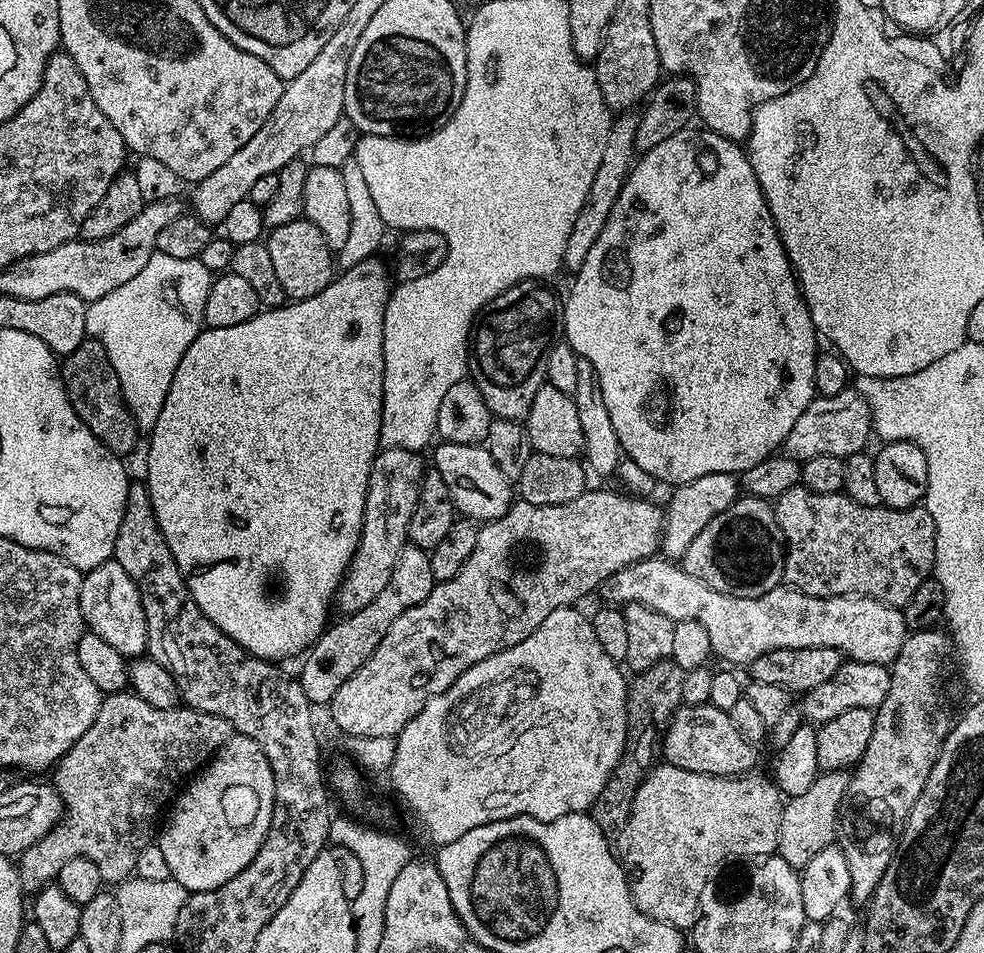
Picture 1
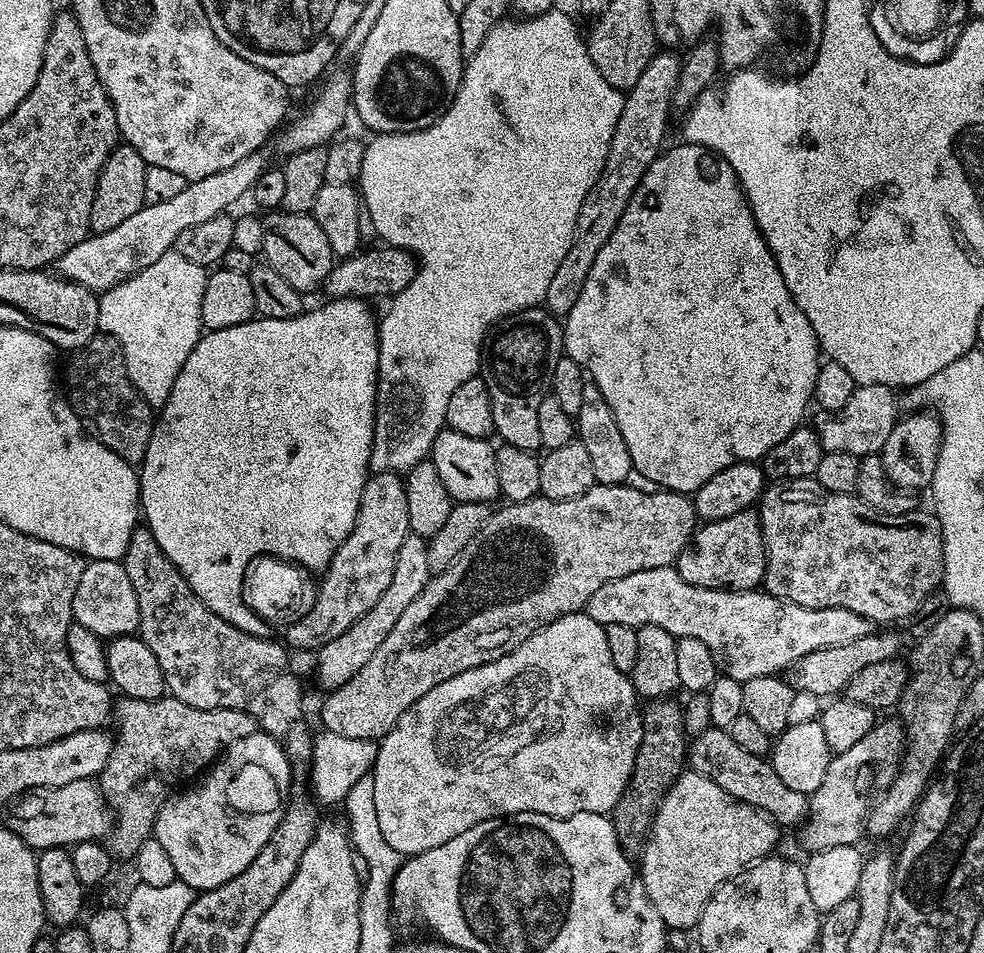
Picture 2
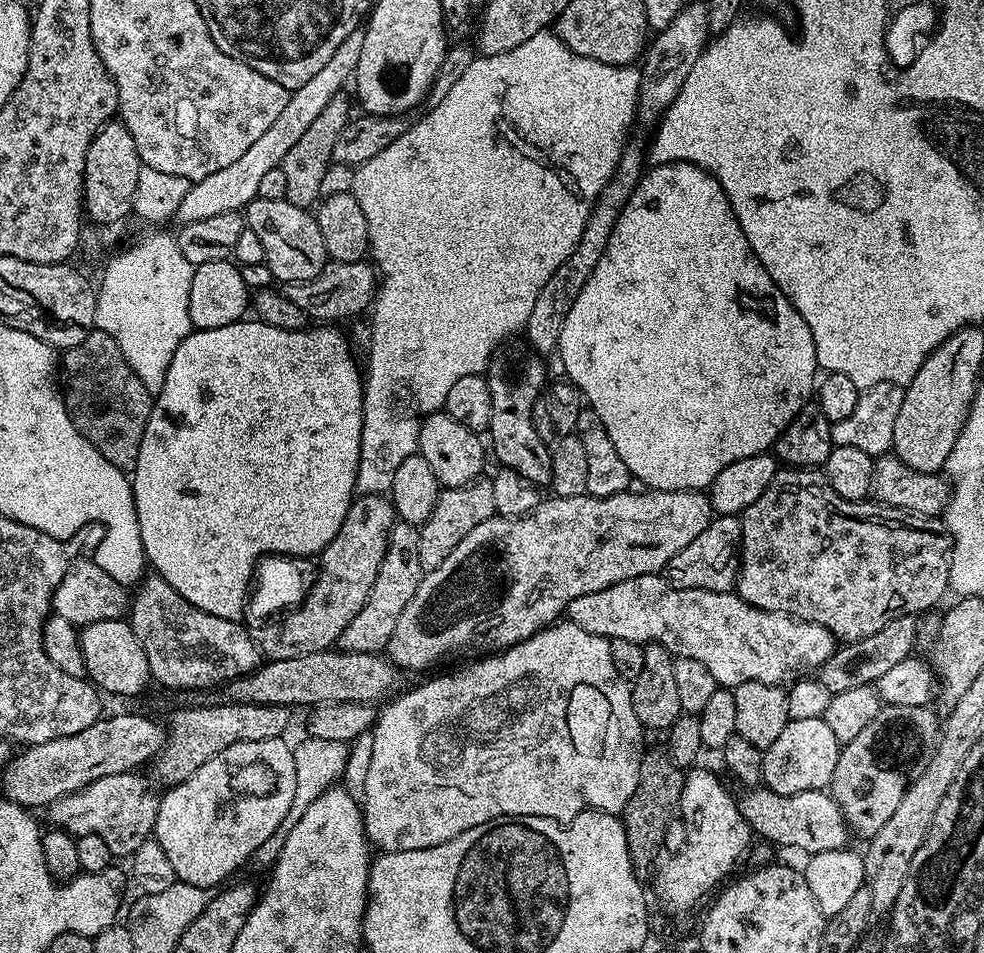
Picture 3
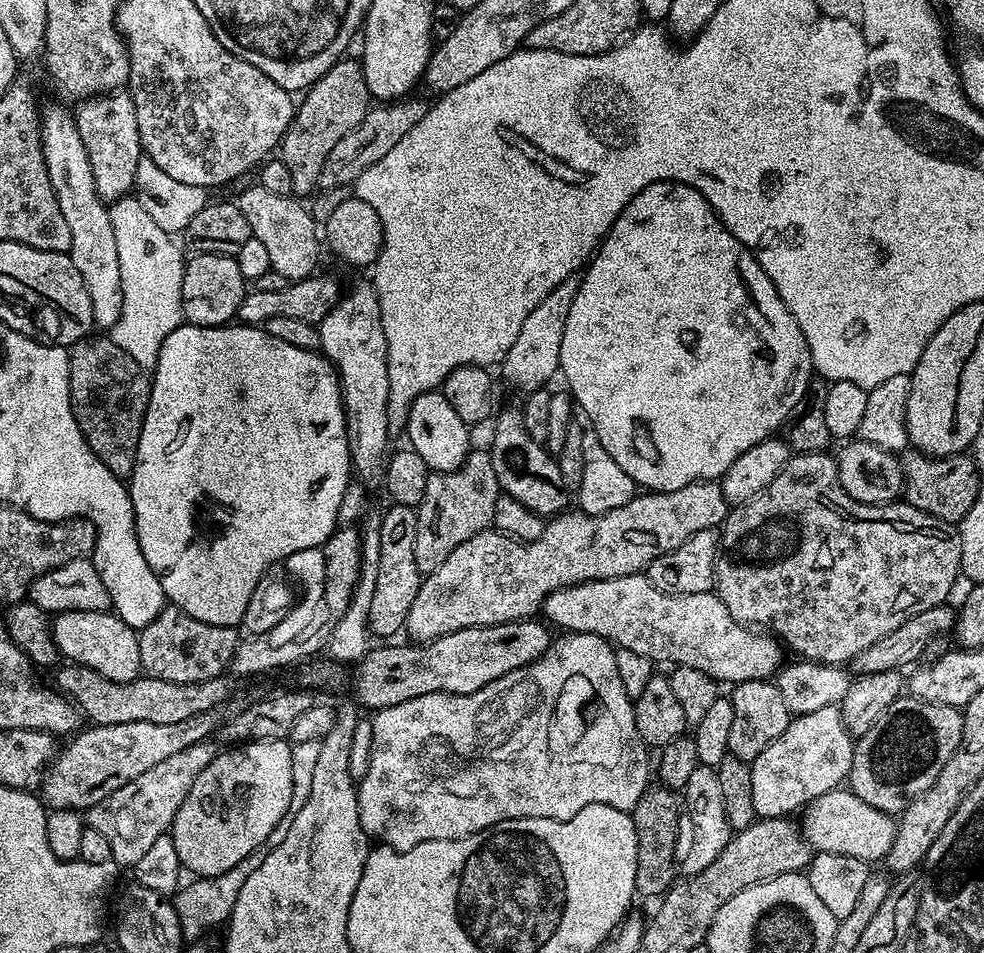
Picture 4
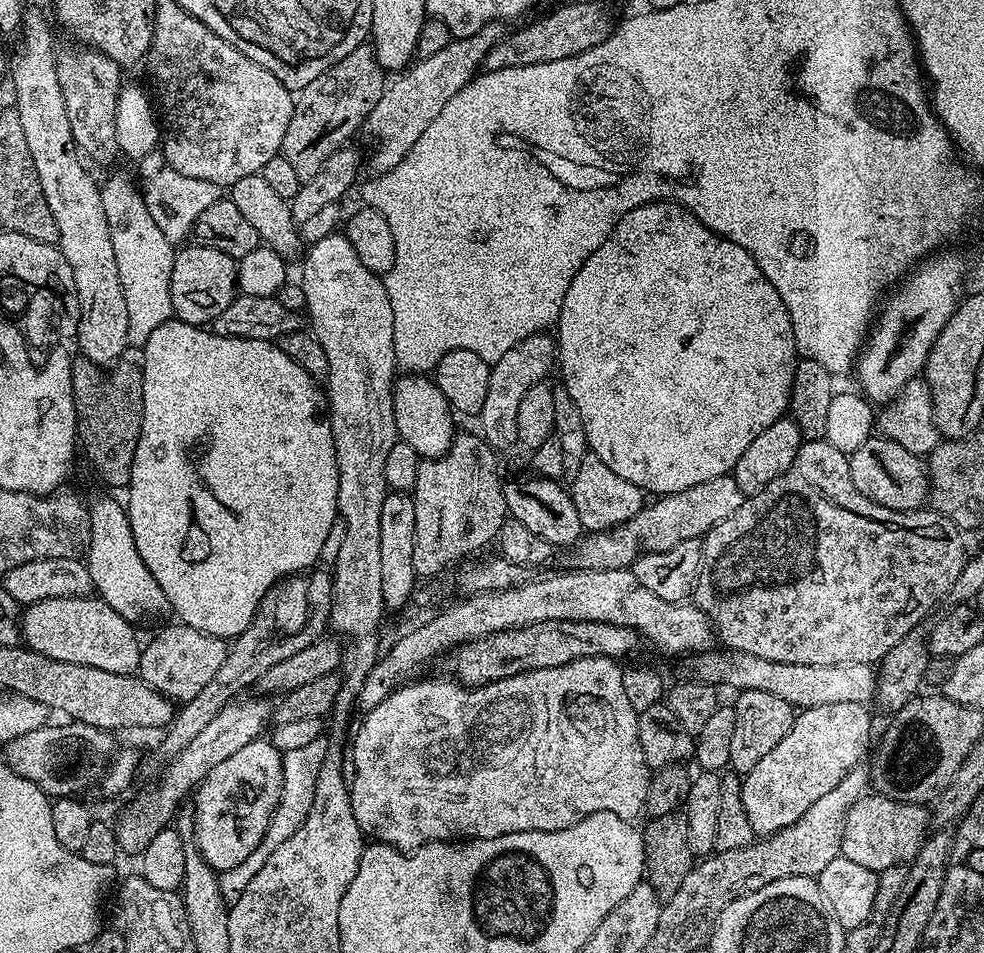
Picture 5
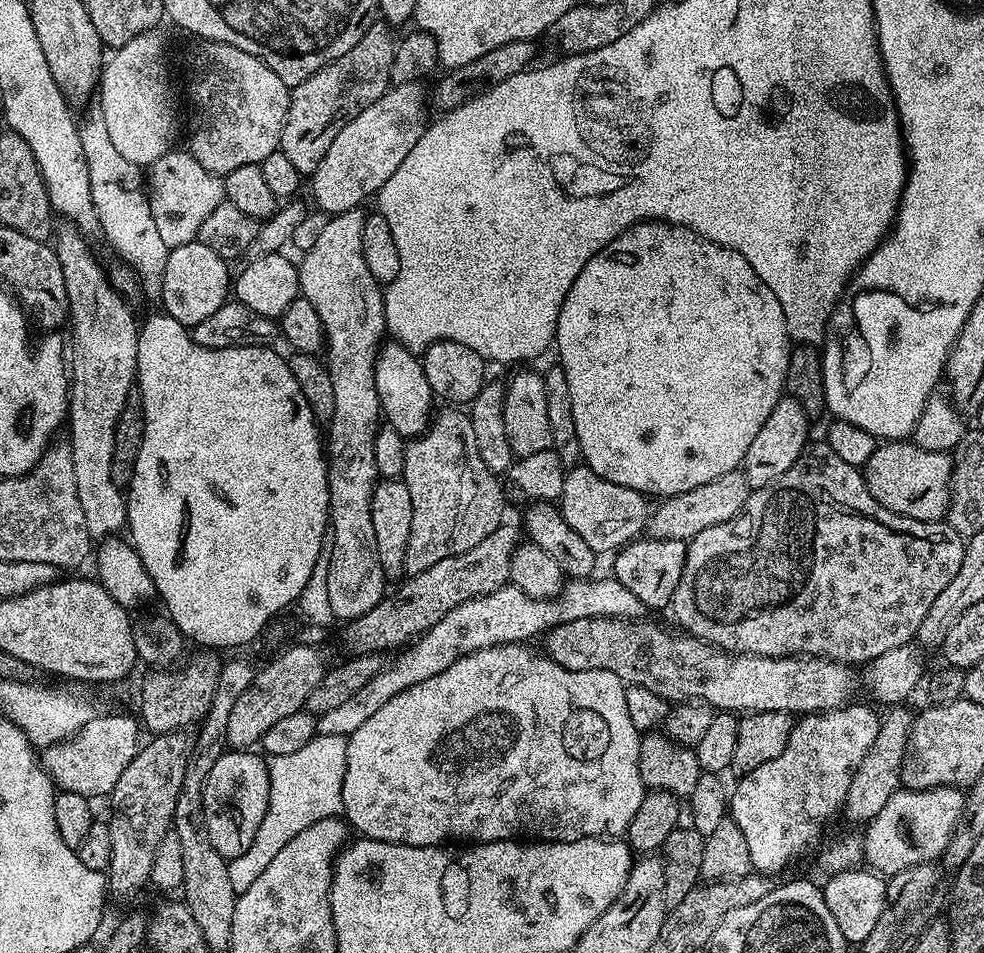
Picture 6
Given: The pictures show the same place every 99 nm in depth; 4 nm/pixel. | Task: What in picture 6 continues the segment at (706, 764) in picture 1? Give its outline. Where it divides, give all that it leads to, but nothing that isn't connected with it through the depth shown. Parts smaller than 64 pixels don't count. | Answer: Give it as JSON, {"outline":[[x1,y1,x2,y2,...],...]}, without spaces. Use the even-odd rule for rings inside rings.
{"outline":[[901,787,878,810,862,835,862,856,867,867,887,878,910,866,939,861,962,818,965,793,958,788,910,790]]}

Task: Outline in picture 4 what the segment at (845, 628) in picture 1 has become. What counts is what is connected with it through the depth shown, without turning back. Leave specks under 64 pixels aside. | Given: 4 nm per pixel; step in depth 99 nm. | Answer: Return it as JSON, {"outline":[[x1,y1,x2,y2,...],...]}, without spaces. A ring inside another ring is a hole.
{"outline":[[647,575,606,578,594,582,582,582,569,588,559,588,544,599,542,616,549,625,561,624,565,633,581,632,601,636,616,648,634,650,646,654,654,662,669,660,672,666,690,666,710,674,717,682,735,686,747,680,767,680,775,677,782,667,780,648,782,644,775,635,764,630,753,630,737,622,734,614,726,610,715,591,698,594,666,594,648,581]]}

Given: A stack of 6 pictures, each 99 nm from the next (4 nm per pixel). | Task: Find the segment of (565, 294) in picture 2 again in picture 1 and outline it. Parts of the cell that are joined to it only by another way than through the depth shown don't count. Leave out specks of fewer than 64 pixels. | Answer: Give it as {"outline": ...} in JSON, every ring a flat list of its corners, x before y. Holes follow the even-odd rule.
{"outline":[[632,110,619,113,612,121,606,146,602,150,602,163,598,165,598,174,594,174,594,186,590,186,590,194,586,194,586,202,582,202,582,210,578,210,578,218,574,218,570,238,566,238,563,267,569,268,569,273,575,274,582,266,582,262,586,262,586,254,590,254,590,246,598,242,598,234,602,234,602,226,606,226,606,218,610,218,610,210,614,210,614,202,618,202,618,194,632,173,632,166,638,159,634,134,638,130,639,122,639,115]]}

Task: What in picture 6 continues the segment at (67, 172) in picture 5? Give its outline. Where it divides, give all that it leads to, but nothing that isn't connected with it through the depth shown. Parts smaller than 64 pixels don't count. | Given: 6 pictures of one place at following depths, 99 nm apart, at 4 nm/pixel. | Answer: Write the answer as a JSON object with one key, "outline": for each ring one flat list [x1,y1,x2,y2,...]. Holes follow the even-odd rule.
{"outline":[[66,226,55,233,54,247,58,262,62,262,62,278,66,278,66,298,68,299,68,314,70,317,70,328,72,324,72,340,70,336,70,399,68,401,68,414,66,417,66,432,68,428,67,439,72,446,72,457,74,458,74,483,78,486,78,502,82,502,82,514,86,514,86,526,88,533,93,538,112,538,117,535,116,532,125,527,128,523,128,505,126,503,125,493,122,491,121,485,114,482,114,474,112,473,112,462,114,460,114,438,116,437,116,427,120,421,120,415,124,413,124,408,128,405,128,397,133,395,134,385,136,384,136,363,138,362,138,319,134,313,128,309,128,304,122,297,116,293,117,285,110,279,109,273,104,272,104,268,100,265,98,257,92,253,92,248,87,244,89,242,86,236,77,231,75,227]]}

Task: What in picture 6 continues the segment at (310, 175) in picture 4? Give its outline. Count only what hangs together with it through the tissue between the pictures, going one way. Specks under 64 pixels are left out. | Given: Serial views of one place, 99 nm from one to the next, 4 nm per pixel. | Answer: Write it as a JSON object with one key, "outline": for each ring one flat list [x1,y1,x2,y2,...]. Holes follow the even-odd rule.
{"outline":[[373,22,370,30,358,38,358,43,351,50,346,50,342,58,330,62,318,70,306,82,291,89,288,101,288,113,282,130,279,151,290,158,290,162,302,174,310,174,322,162,330,142,338,135,338,130,350,122,366,106,378,102,382,94,392,84,392,63,396,40,393,29,384,22]]}

